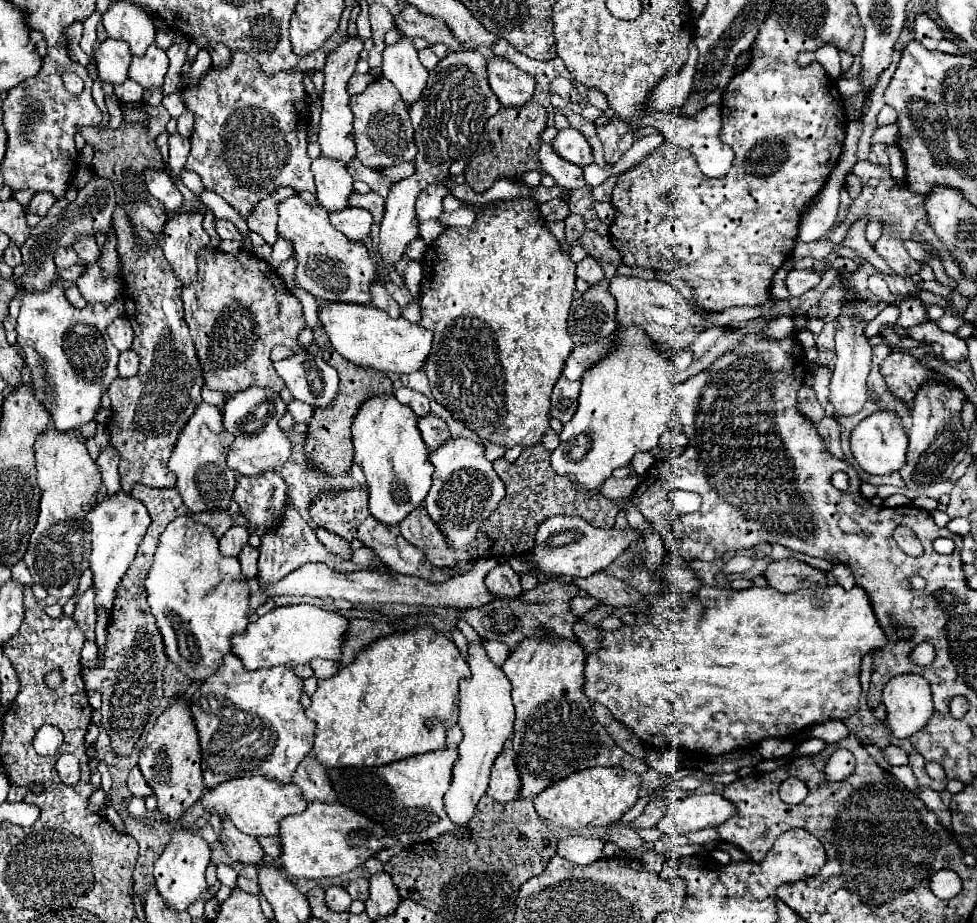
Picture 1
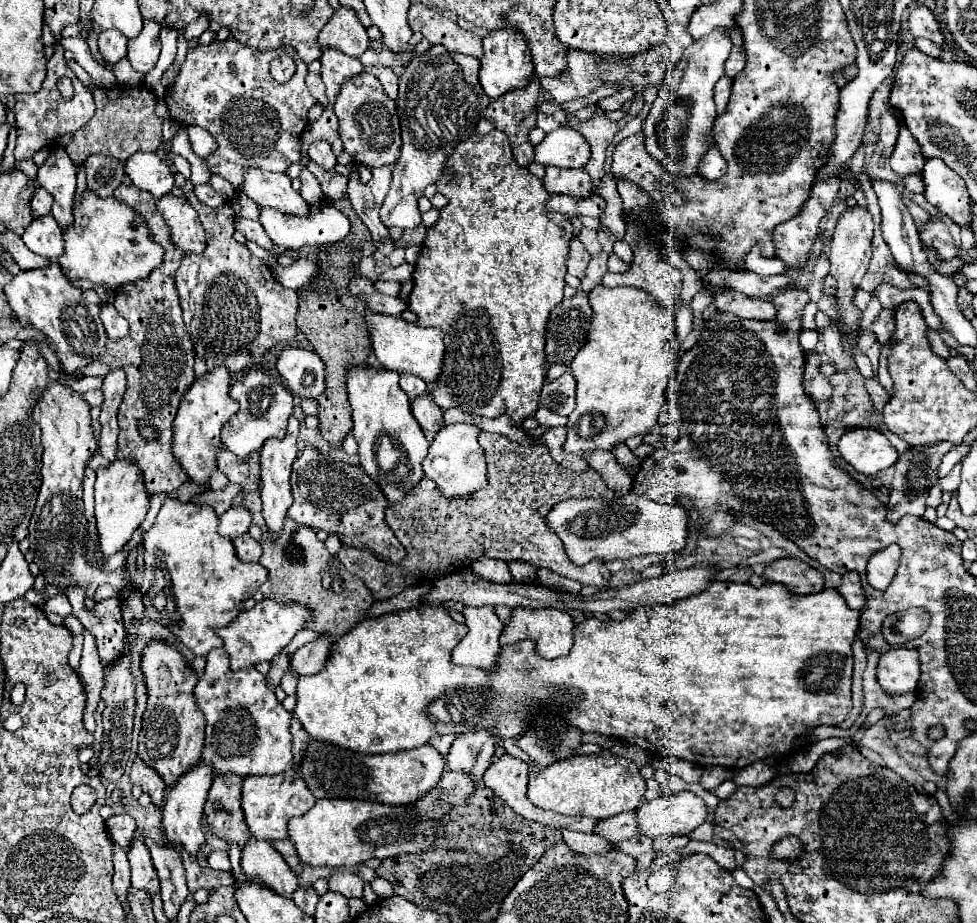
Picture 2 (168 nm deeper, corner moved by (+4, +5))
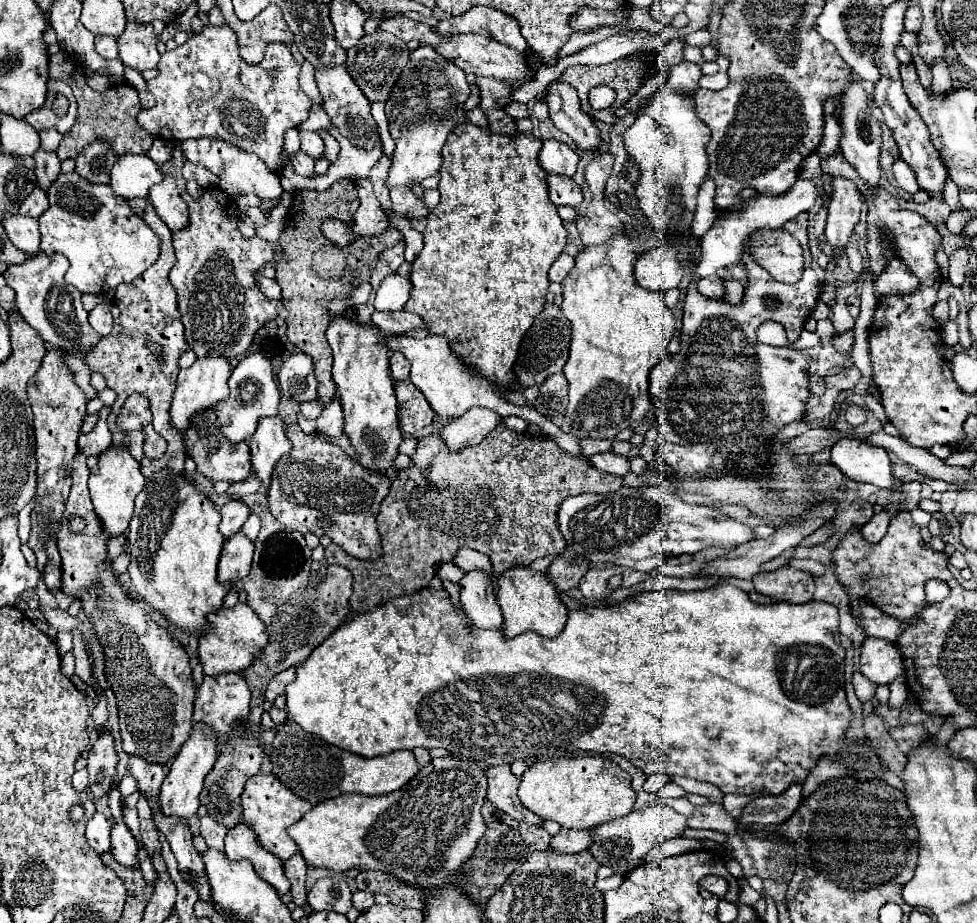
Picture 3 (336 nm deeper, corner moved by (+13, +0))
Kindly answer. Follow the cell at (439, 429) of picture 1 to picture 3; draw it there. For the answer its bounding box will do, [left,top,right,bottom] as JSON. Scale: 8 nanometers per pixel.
[395,382,435,434]

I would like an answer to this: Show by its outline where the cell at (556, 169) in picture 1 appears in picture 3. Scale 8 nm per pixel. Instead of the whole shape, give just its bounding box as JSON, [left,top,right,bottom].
[547,174,583,208]

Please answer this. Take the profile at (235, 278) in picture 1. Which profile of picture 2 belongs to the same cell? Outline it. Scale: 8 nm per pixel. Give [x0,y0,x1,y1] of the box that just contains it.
[176,187,298,375]

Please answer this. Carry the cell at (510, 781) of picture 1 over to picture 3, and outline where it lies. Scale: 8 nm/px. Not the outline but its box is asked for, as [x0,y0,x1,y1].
[487,764,543,826]

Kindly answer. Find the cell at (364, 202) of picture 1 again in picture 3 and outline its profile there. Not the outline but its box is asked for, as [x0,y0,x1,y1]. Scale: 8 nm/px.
[293,152,315,176]

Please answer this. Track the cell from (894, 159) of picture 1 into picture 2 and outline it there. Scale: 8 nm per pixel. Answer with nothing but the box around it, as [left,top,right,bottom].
[903,175,924,193]

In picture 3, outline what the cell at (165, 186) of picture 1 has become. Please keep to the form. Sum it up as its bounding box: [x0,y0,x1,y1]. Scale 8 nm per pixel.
[111,154,161,198]

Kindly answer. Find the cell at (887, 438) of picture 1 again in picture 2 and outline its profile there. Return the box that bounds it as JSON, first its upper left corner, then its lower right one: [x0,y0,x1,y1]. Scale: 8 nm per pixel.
[838,429,898,475]

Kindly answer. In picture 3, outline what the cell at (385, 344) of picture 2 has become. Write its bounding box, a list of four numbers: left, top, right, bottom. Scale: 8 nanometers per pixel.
[383,334,585,458]

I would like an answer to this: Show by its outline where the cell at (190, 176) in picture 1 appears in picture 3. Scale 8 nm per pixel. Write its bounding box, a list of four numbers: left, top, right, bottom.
[149,138,173,166]

